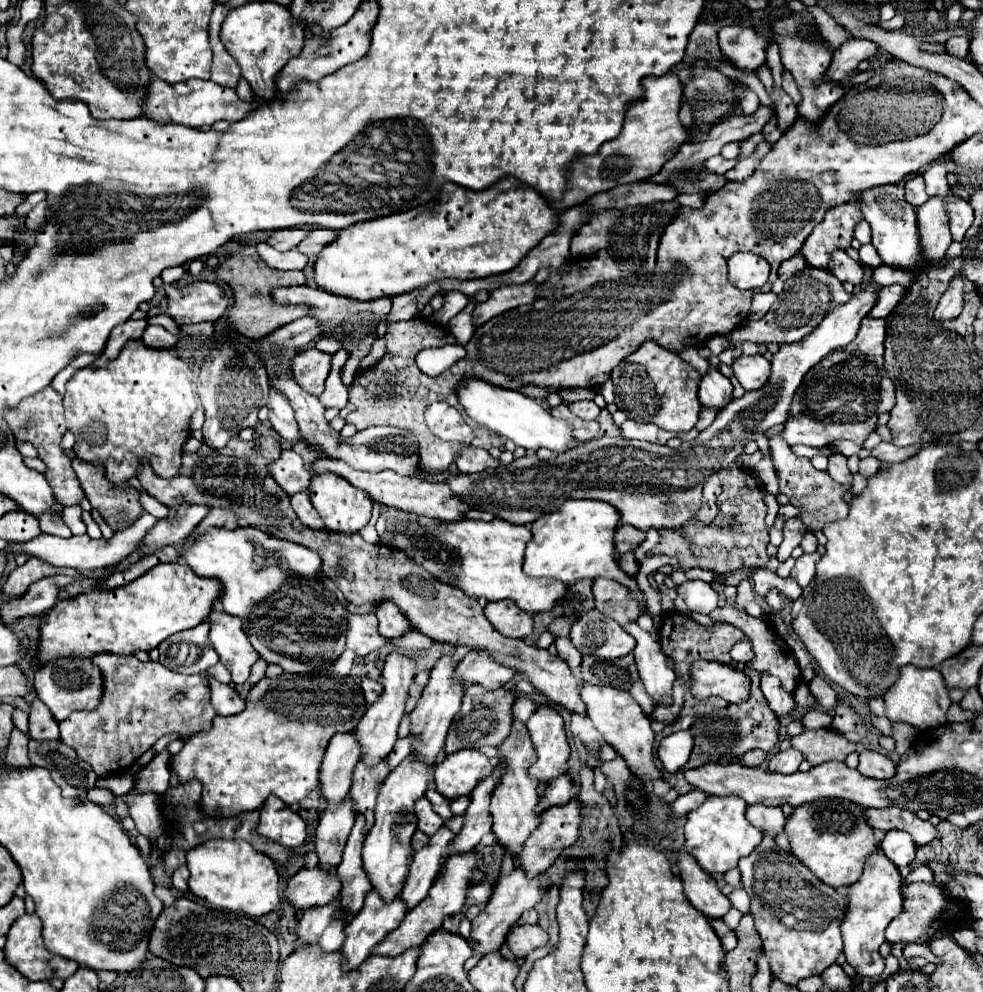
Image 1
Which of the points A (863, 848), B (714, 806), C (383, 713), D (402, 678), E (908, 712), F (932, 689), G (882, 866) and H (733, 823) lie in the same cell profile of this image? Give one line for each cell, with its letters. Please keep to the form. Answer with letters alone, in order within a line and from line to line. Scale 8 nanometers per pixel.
A
B H
C D
E F
G

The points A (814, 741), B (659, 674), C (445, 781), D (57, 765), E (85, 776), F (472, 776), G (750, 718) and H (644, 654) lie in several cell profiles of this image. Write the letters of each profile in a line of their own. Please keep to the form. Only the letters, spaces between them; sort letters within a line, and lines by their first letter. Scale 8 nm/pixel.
A
B H
C F
D E
G

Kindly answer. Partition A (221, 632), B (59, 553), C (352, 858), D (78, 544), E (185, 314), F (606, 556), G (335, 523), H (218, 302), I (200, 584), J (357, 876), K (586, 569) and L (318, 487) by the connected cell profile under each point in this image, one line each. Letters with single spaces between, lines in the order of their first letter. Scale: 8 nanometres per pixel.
A
B D
C J
E H
F K
G L
I

